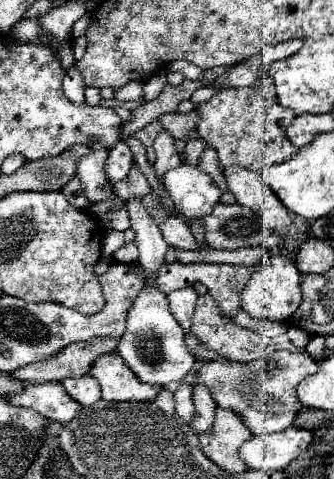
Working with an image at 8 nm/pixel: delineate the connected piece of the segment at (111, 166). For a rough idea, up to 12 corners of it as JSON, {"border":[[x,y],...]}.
{"border":[[118,141],[104,163],[110,183],[128,175],[132,161],[130,147]]}

